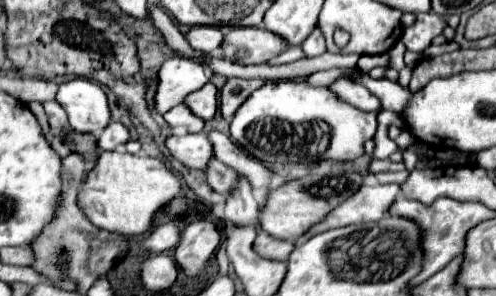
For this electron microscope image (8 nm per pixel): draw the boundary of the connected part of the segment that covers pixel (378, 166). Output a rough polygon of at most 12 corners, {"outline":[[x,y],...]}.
{"outline":[[373,160],[371,172],[397,172],[405,168],[403,162],[395,164],[391,160]]}

